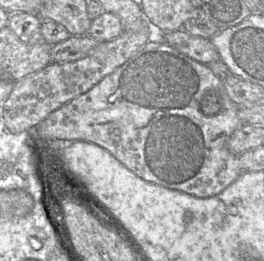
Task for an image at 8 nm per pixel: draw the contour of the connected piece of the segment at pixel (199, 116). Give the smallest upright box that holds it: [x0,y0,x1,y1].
[30,41,243,198]

